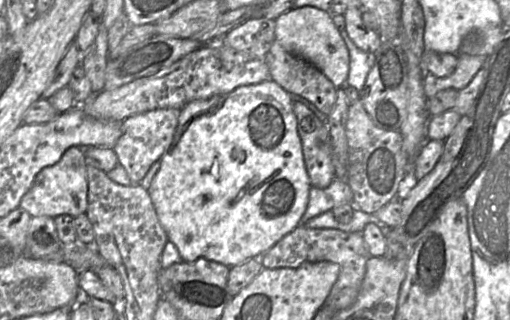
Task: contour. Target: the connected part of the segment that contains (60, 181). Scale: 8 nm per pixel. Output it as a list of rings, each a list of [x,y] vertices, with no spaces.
[[[72,146],[61,159],[52,166],[43,168],[36,176],[33,185],[22,197],[19,207],[31,217],[70,215],[74,218],[83,214],[88,205],[87,162],[84,149]]]

